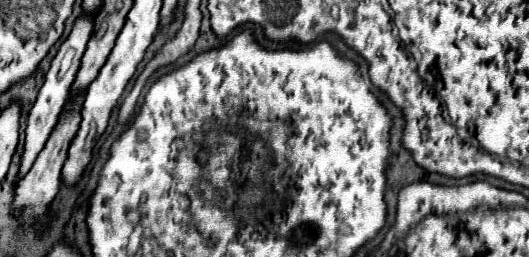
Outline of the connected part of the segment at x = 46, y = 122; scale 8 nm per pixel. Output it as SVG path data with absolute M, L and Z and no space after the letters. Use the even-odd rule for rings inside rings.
M80 16L76 22L74 22L74 28L68 36L68 40L60 46L58 54L54 56L52 60L52 66L46 74L46 80L44 80L44 86L40 88L38 92L38 98L36 98L36 104L32 106L30 110L30 116L28 116L28 128L26 128L26 144L24 144L24 154L22 154L22 164L20 164L20 178L28 172L28 168L34 164L40 148L44 148L52 128L56 126L56 120L62 112L62 106L66 104L68 100L68 88L72 86L72 80L76 78L76 72L80 68L80 56L84 54L84 44L88 44L90 36L92 36L92 28L94 28L94 18L96 16Z

